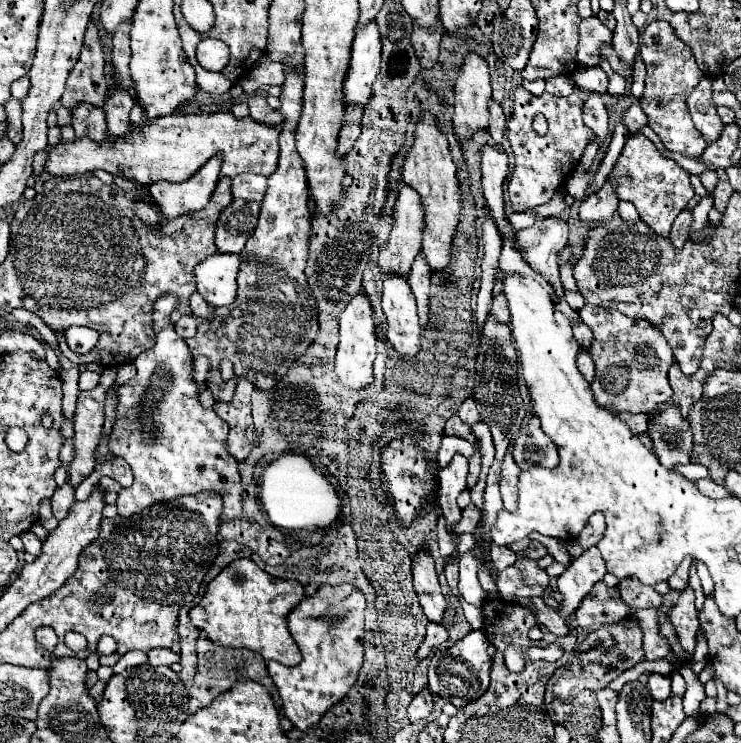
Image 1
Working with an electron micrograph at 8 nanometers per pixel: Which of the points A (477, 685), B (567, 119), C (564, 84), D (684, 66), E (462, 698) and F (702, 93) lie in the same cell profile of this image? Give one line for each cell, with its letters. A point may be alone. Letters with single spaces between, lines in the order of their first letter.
A E
B
C
D
F

